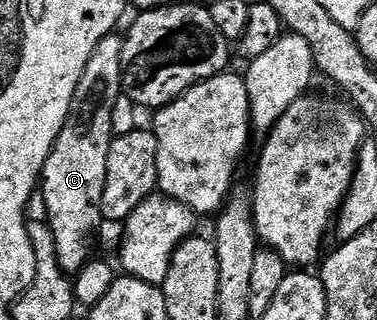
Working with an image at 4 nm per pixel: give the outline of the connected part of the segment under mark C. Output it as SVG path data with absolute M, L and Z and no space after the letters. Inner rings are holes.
M112 33L103 38L97 49L93 49L93 57L89 57L89 65L85 65L85 73L81 73L69 117L43 166L41 195L43 191L43 207L47 210L47 223L51 226L49 237L56 243L57 261L68 277L78 275L80 269L91 262L95 230L99 223L104 222L99 206L105 193L105 169L113 138L113 105L123 94L123 40L122 34Z

